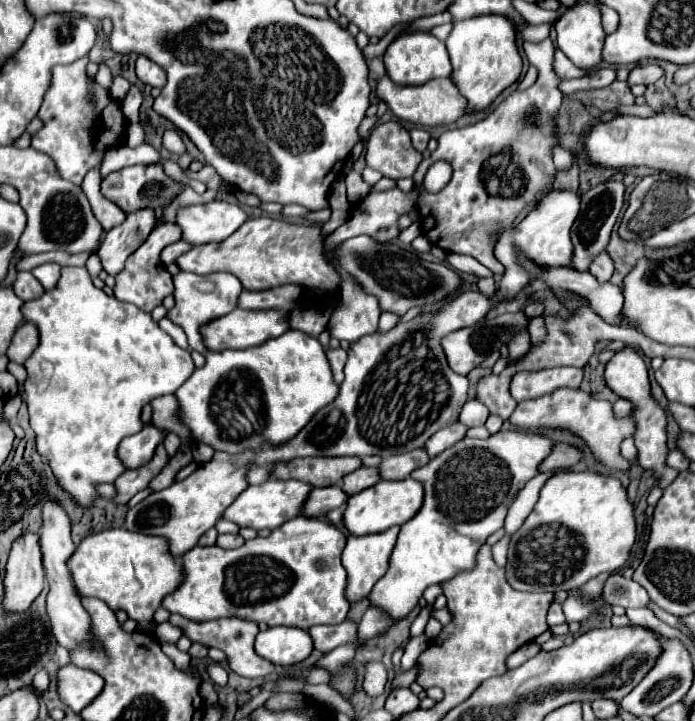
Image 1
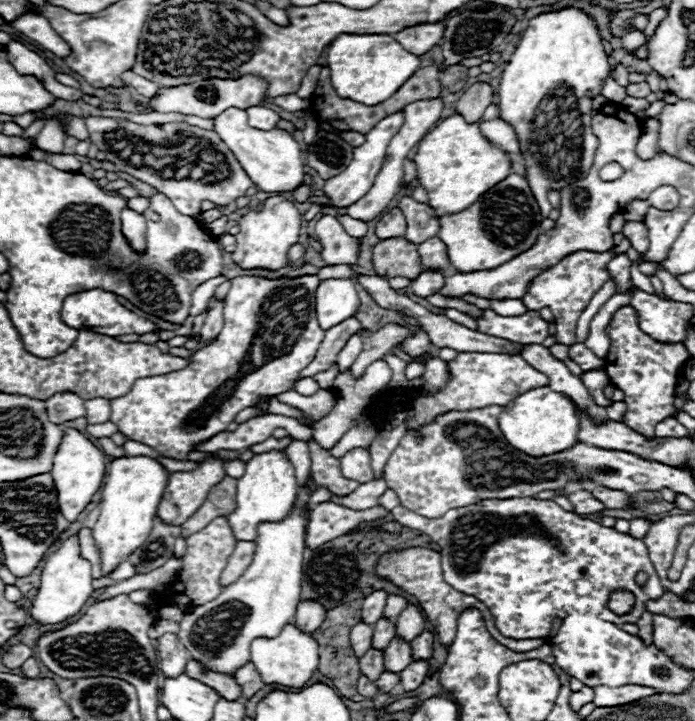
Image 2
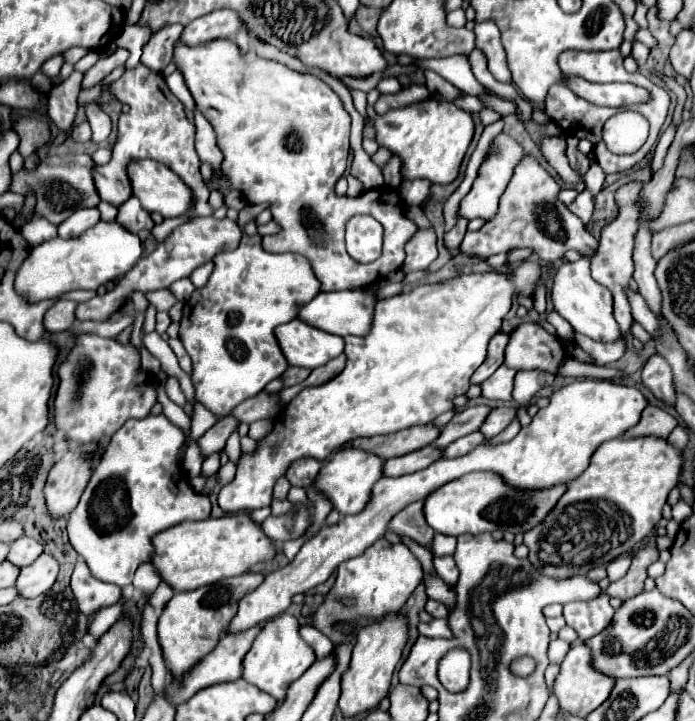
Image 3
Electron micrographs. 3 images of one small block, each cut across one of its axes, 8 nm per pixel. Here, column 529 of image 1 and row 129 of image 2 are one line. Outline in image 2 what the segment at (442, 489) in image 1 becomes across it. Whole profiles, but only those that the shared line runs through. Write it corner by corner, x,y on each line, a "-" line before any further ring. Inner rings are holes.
452,114
438,122
418,144
414,162
418,168
418,182
426,188
430,206
438,216
460,212
472,206
478,196
502,182
512,168
510,152
494,146
482,132
480,122
468,124
460,114

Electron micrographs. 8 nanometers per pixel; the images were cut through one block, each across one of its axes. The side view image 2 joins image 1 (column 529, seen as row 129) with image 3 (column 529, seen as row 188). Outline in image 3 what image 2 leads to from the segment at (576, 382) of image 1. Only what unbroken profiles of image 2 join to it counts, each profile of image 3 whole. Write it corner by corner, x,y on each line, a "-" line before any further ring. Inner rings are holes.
524,322
510,332
510,342
504,354
504,366
514,370
546,370
556,374
568,352
560,340
548,334
544,328

